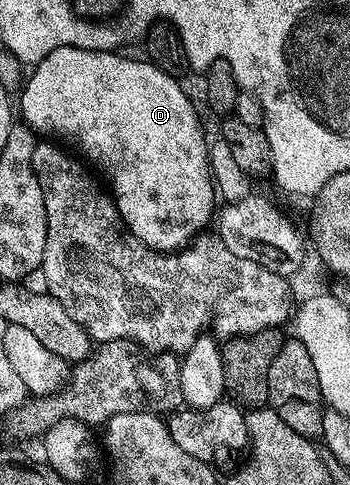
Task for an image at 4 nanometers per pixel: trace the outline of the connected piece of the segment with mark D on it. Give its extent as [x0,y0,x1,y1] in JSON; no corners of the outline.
[17,46,217,252]

